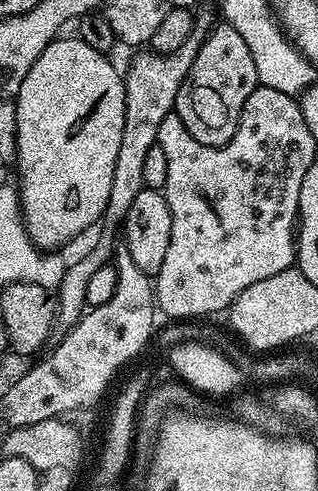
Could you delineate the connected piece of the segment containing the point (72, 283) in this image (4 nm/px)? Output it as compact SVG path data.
M196 31L176 52L163 55L153 51L142 51L138 58L124 69L126 83L126 118L124 119L124 135L120 135L120 151L116 154L116 171L112 171L112 191L108 191L108 203L100 218L102 238L83 255L79 261L71 260L66 266L64 279L56 290L56 321L59 326L69 327L82 319L87 312L86 296L88 295L88 279L92 279L95 271L100 271L112 257L116 242L114 232L123 228L128 207L132 207L136 195L146 188L144 183L144 162L148 150L158 143L160 123L169 113L174 112L174 100L180 91L180 83L188 75L192 63L202 44L203 34Z

